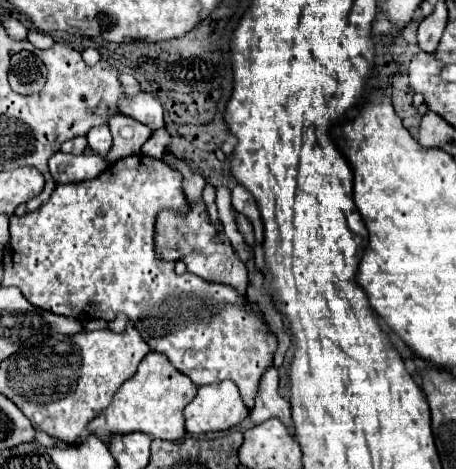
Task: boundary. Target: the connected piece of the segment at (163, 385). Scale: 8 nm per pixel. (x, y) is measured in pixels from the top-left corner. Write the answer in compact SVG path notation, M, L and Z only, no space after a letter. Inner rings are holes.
M147 353L145 359L139 363L137 373L127 379L119 391L113 395L113 401L105 409L105 413L97 415L89 423L89 433L101 439L105 445L109 445L109 439L117 435L129 435L129 433L145 433L151 439L163 439L177 443L181 441L185 431L185 419L183 419L183 407L191 401L191 397L197 393L197 387L185 377L183 373L177 373L173 365L169 365L169 359L161 353Z

